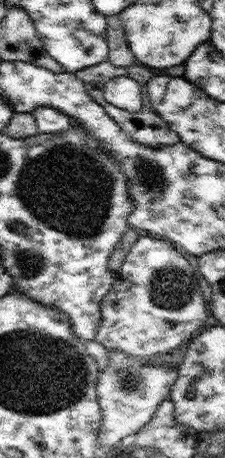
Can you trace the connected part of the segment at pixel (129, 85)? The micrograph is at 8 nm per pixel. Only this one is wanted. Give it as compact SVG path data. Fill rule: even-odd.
M116 76L105 83L102 97L105 101L129 112L142 110L140 85L129 76Z

